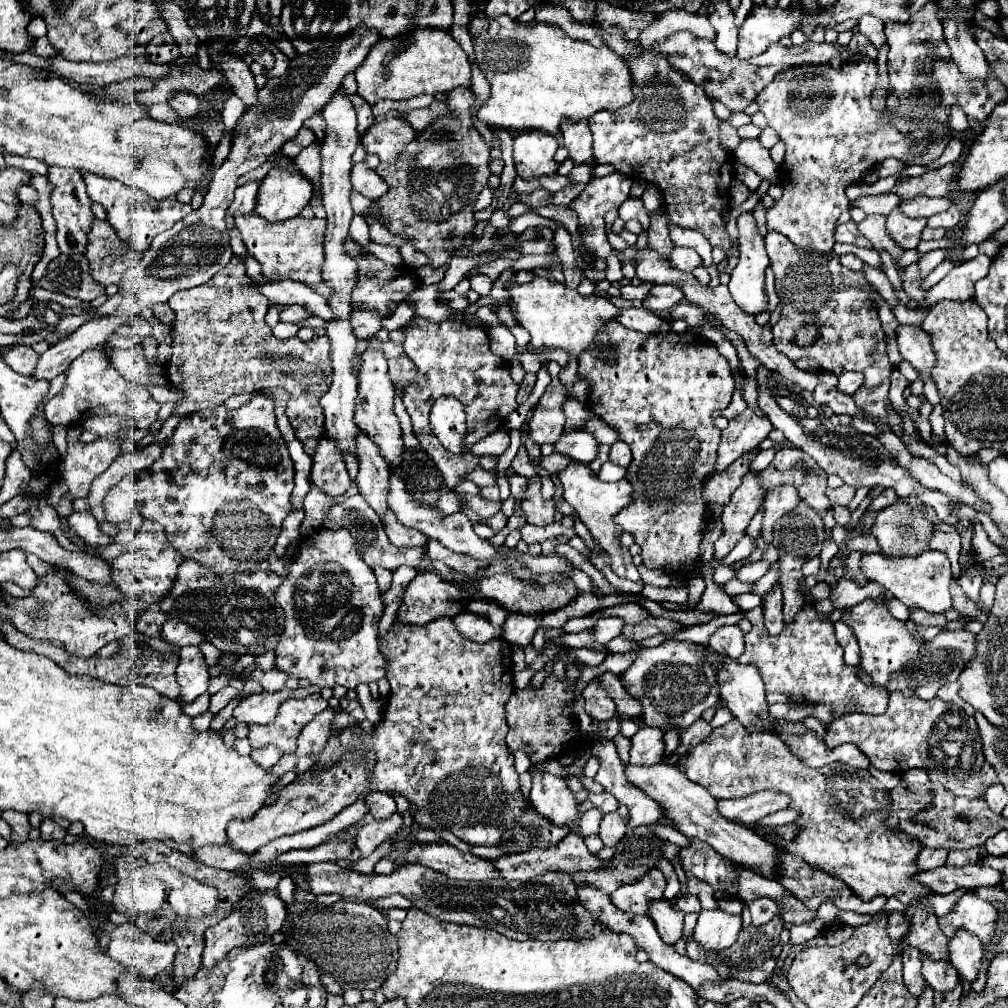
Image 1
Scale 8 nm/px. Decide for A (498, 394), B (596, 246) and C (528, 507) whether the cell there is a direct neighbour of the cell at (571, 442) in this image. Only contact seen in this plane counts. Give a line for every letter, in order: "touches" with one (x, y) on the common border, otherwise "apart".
A: apart
B: apart
C: apart

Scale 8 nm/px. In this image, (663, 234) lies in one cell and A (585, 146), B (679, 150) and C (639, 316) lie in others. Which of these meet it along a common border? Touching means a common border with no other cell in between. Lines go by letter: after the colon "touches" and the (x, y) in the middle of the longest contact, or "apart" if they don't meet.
A: apart
B: touches (666, 214)
C: apart

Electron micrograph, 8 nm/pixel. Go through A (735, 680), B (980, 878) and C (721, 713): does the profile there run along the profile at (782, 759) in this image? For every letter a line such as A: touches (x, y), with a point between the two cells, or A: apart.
A: touches (748, 730)
B: touches (920, 882)
C: touches (724, 724)

